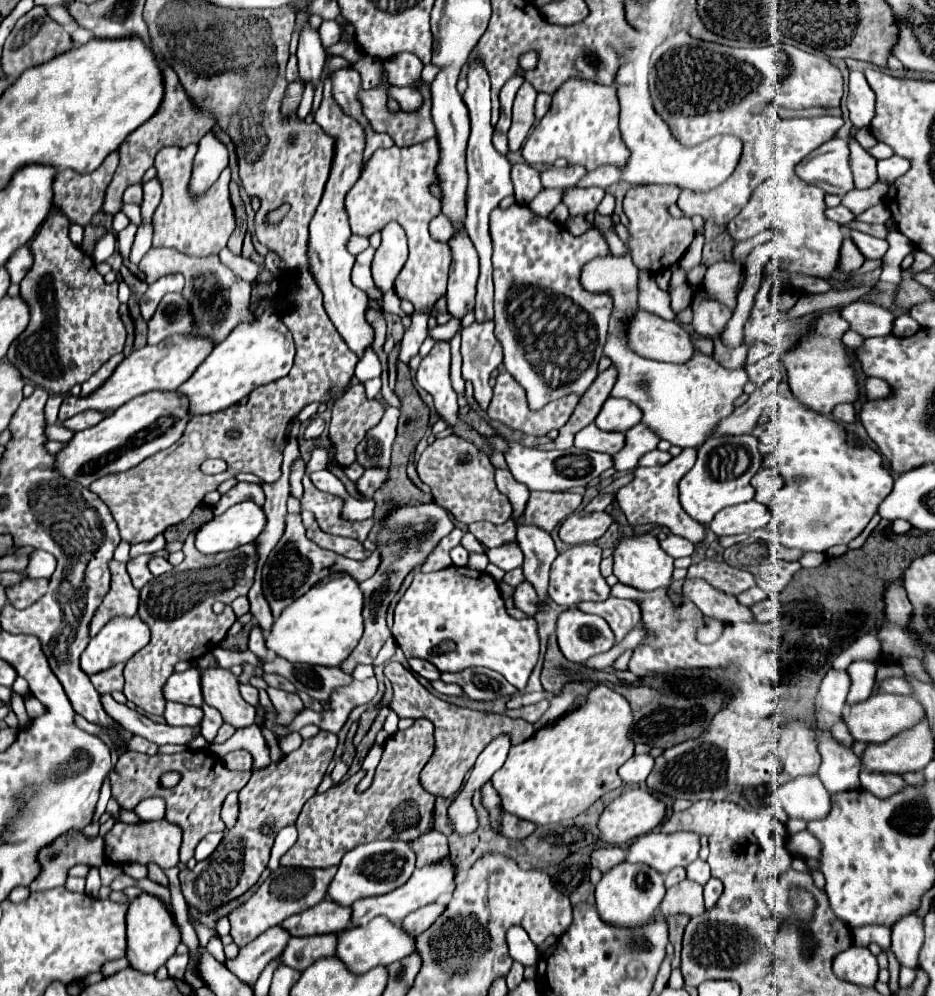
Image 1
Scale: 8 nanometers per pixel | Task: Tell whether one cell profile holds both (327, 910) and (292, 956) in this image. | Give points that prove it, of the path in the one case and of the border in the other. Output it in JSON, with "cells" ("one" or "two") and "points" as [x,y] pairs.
{"cells":"two","points":[[293,936],[309,937],[312,935],[323,935],[328,933],[339,932]]}

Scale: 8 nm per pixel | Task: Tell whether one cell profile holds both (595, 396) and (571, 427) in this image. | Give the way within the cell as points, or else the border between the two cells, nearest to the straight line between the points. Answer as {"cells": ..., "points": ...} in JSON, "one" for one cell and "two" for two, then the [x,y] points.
{"cells":"one","points":[[590,415]]}

